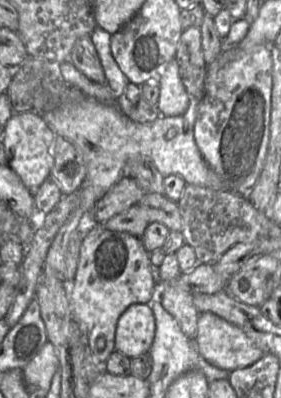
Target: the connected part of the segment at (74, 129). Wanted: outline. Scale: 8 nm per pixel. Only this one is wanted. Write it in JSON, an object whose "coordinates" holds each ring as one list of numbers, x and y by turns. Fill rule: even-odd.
{"coordinates":[[86,96,75,103,42,113,56,135,70,141,82,155,86,165,86,177,80,187,80,204,55,236,45,259,45,267,55,272,64,281,65,254,71,235,81,230,84,233,88,217,96,203,125,177,124,166,131,156,148,157,165,178,181,176,187,184,224,190,224,182,204,161,194,140,194,126,200,99,191,99,184,114,179,116,159,115,154,121,138,123,124,115,118,107,107,106]]}

